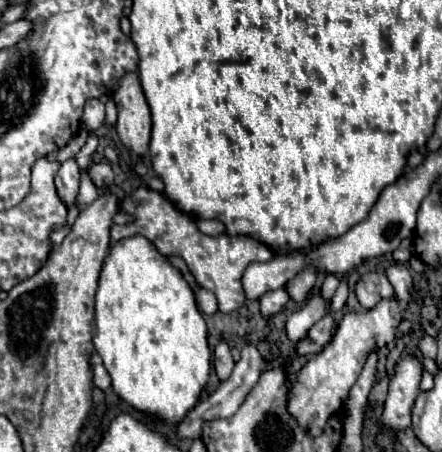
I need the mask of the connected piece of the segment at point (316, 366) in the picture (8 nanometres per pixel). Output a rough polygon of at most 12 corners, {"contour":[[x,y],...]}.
{"contour":[[406,307],[346,313],[290,387],[310,435],[342,407],[368,355],[394,341]]}

